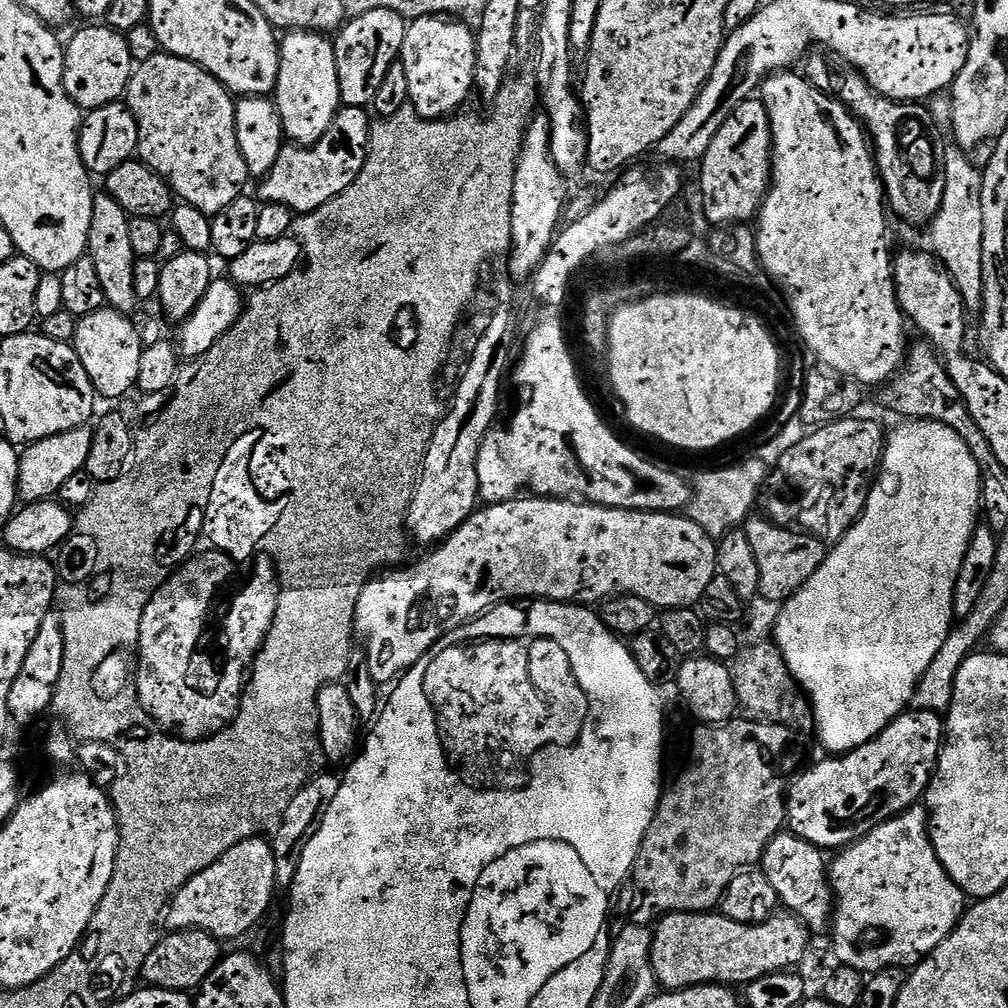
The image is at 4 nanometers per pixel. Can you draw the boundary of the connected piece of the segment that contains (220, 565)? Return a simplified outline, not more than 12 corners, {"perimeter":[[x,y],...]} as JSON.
{"perimeter":[[193,556],[142,614],[134,696],[181,740],[240,711],[276,563]]}

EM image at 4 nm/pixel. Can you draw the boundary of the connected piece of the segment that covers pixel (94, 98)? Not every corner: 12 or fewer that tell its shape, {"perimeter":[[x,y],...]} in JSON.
{"perimeter":[[84,28],[64,50],[82,110],[117,103],[134,71],[127,35]]}

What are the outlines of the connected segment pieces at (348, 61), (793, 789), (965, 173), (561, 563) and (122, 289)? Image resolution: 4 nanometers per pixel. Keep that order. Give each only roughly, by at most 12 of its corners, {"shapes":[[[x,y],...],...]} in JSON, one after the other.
{"shapes":[[[394,10],[335,33],[343,107],[367,109],[399,61],[407,28]],[[939,712],[805,767],[786,824],[843,850],[923,801]],[[949,147],[931,251],[969,313],[984,303],[984,173]],[[481,507],[356,607],[391,685],[498,604],[699,605],[687,515]],[[94,195],[86,253],[107,307],[135,313],[130,217]]]}

